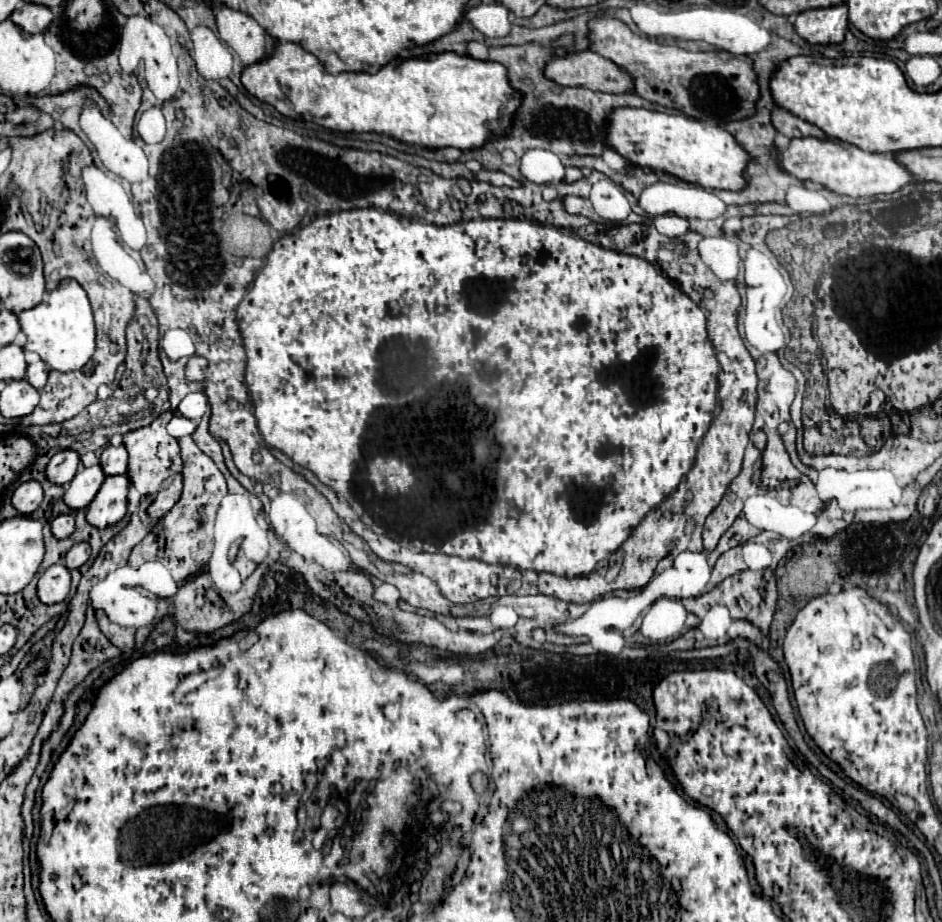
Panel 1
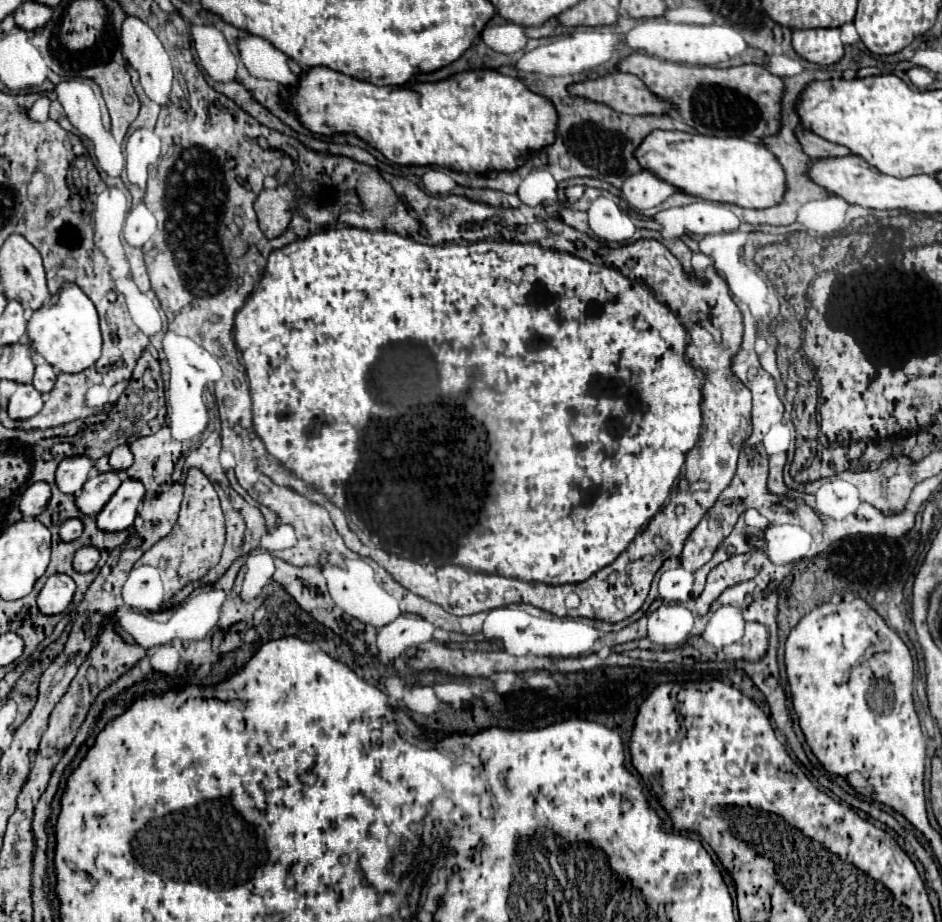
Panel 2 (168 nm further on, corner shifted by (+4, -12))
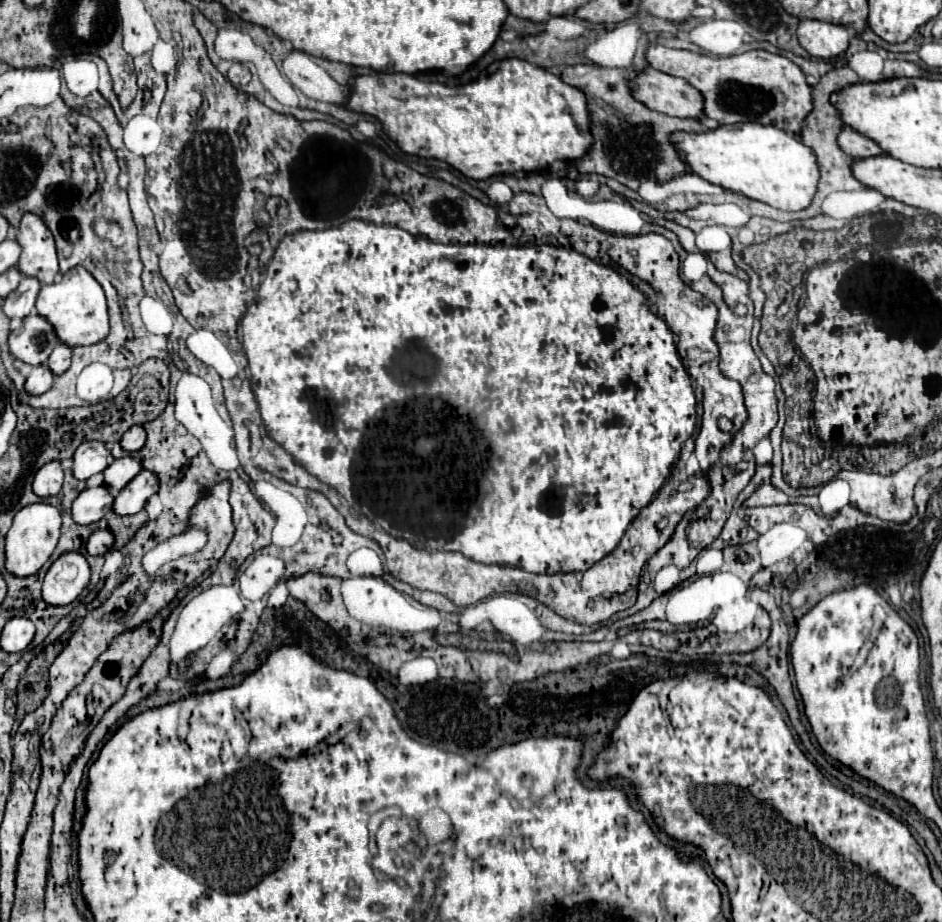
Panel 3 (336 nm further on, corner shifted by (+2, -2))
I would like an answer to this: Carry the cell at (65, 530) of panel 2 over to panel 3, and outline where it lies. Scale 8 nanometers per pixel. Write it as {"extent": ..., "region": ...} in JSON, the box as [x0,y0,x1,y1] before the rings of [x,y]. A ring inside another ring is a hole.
{"extent":[73,486,115,526],"region":[[[105,486],[85,488],[73,502],[73,520],[81,526],[99,522],[107,512],[111,512],[113,496],[115,492],[111,492]]]}

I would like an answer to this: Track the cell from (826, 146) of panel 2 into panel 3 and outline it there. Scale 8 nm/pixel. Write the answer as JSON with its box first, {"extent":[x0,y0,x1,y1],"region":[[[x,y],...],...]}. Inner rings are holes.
{"extent":[837,128,883,158],"region":[[[843,128],[837,134],[837,144],[841,146],[841,150],[851,156],[851,158],[865,158],[865,156],[875,156],[875,154],[883,154],[883,150],[869,138],[861,136],[859,132],[851,130],[851,128]]]}

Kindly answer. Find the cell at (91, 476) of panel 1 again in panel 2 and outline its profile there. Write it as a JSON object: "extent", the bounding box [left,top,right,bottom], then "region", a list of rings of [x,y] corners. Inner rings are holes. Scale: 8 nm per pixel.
{"extent":[77,470,121,514],"region":[[[115,470],[89,478],[81,494],[77,496],[79,510],[83,514],[97,514],[111,500],[111,496],[117,492],[119,486],[121,486],[121,476]]]}

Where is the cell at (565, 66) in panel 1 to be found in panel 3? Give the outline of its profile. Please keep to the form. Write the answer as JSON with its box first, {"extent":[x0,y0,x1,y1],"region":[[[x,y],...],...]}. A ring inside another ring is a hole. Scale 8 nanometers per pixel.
{"extent":[629,66,703,118],"region":[[[647,66],[629,82],[635,100],[655,112],[681,118],[703,118],[701,94],[693,90],[683,78],[675,78]]]}

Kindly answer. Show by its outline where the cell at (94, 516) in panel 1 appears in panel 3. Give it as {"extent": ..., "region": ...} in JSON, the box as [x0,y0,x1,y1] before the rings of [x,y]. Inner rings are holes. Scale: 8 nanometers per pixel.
{"extent":[113,470,157,514],"region":[[[141,470],[113,500],[115,514],[137,514],[147,498],[157,492],[157,476],[149,470]]]}

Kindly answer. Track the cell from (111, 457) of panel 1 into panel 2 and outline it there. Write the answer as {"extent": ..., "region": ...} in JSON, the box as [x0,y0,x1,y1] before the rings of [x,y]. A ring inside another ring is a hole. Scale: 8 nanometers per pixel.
{"extent":[109,446,133,470],"region":[[[119,446],[111,452],[109,456],[109,464],[113,466],[113,470],[125,470],[133,464],[133,454],[129,446]]]}

